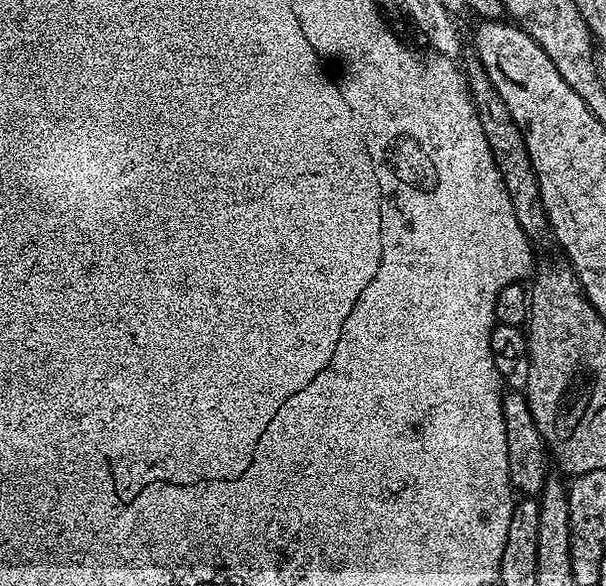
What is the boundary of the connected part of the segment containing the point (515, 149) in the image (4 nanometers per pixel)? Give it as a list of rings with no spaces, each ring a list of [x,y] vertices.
[[[476,56],[469,58],[467,70],[465,66],[465,82],[469,87],[470,100],[474,105],[475,114],[481,122],[481,130],[485,130],[485,138],[489,142],[493,162],[505,182],[505,190],[509,190],[509,202],[513,202],[513,214],[517,214],[517,222],[526,236],[535,238],[541,235],[543,230],[545,232],[549,225],[547,214],[543,210],[543,202],[539,198],[539,179],[527,153],[525,138],[513,122],[501,94],[497,94],[493,82],[489,82],[489,76],[479,58]]]

